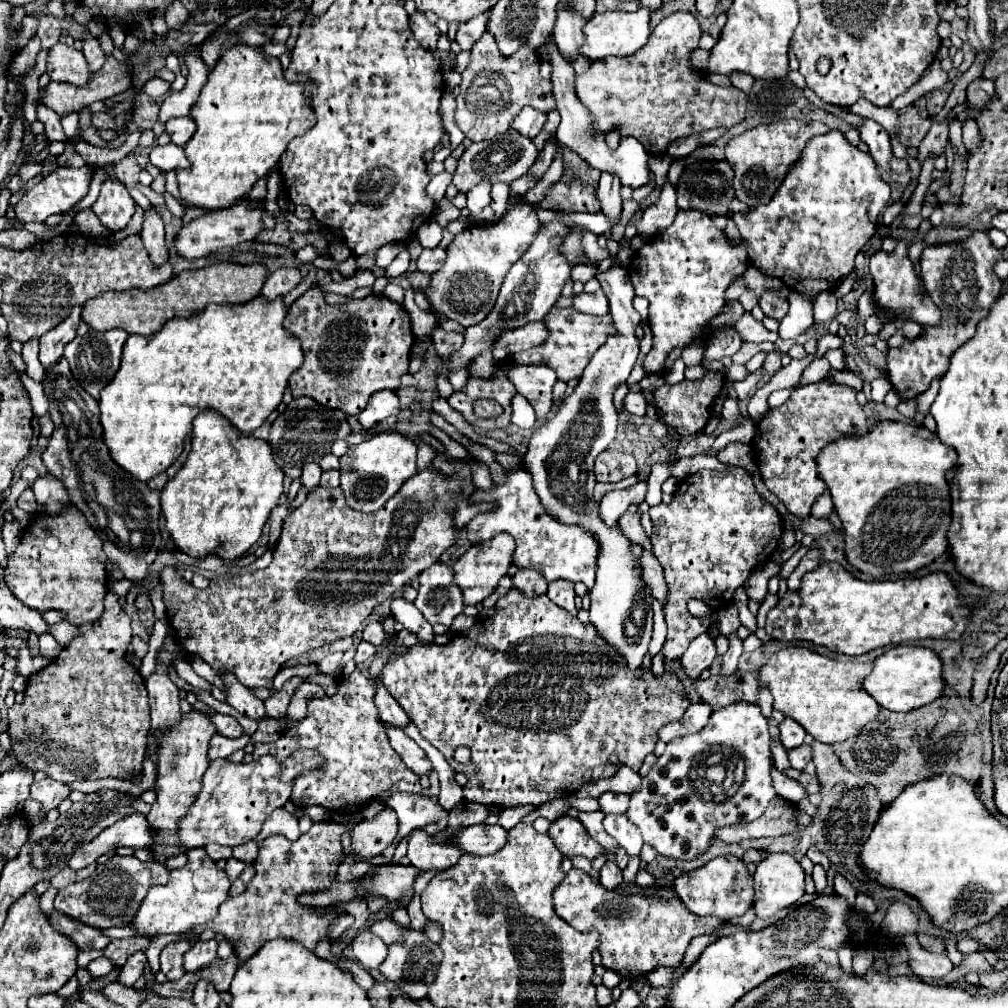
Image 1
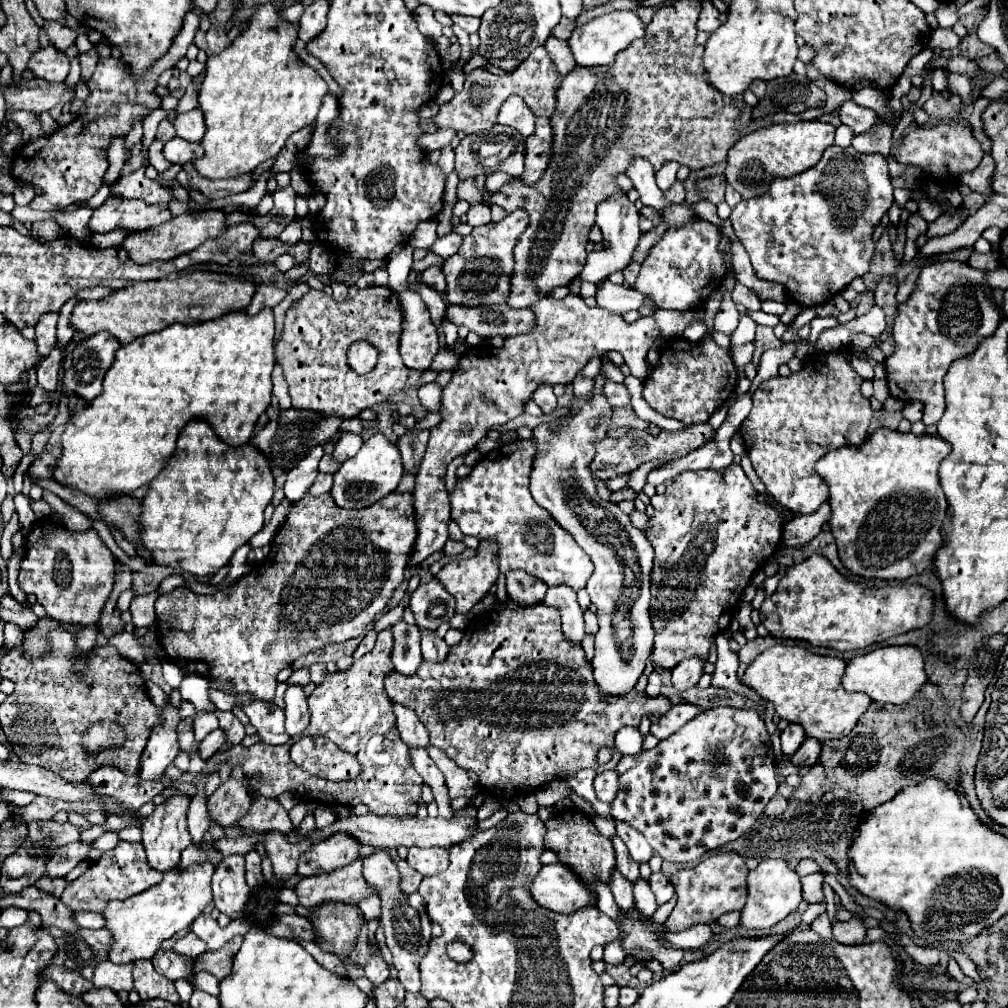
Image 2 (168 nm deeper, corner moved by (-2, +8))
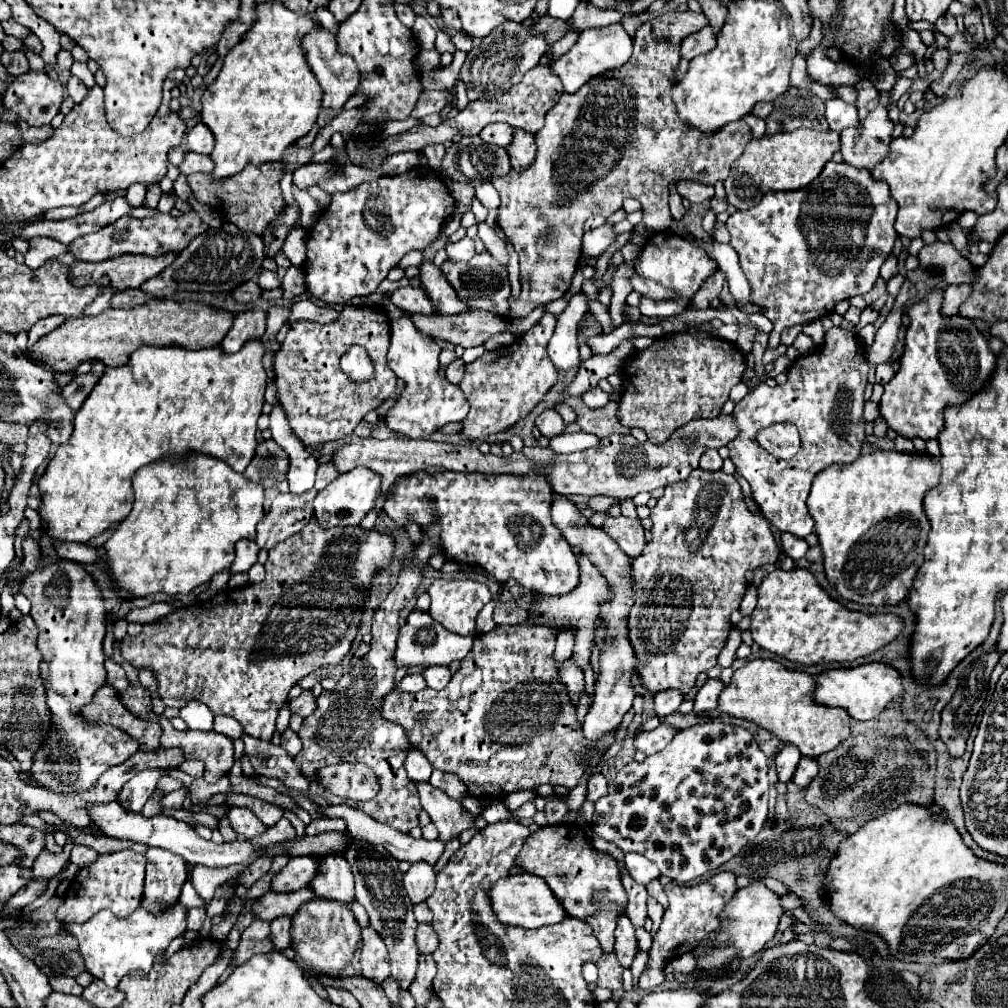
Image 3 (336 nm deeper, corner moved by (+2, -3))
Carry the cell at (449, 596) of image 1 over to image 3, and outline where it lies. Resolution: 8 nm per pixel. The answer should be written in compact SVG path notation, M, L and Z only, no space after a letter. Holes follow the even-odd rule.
M414 609L408 619L406 625L400 629L398 635L398 649L396 649L396 665L450 665L450 661L454 659L464 659L468 655L468 651L472 649L472 637L458 637L454 633L448 633L448 629L444 629L440 623L434 621L434 617L428 611L418 611Z

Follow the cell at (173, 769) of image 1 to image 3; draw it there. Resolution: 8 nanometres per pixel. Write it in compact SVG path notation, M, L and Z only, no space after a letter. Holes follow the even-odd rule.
M148 849L146 853L146 883L144 903L150 911L158 911L164 905L178 901L180 887L188 879L186 861L164 849Z

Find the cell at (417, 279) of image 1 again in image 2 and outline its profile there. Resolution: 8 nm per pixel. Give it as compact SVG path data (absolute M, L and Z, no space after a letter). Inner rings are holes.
M430 266L426 268L422 274L420 274L420 280L424 284L428 284L430 288L434 288L436 292L444 292L446 284L444 284L444 274L442 274L442 268L440 266Z

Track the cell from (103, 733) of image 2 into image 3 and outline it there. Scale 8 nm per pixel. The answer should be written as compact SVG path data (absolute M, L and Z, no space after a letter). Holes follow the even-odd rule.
M58 559L48 567L38 567L36 571L28 573L20 585L20 593L30 599L32 603L32 619L38 625L38 649L44 657L44 663L40 665L42 681L48 695L48 707L52 711L54 719L54 731L48 735L44 747L40 747L40 753L36 753L34 767L30 771L30 777L40 783L46 789L52 789L56 793L72 793L72 791L84 791L90 789L98 777L106 771L106 765L120 765L130 755L138 751L138 743L124 731L106 725L106 723L84 723L80 719L80 707L88 705L92 701L92 695L96 689L100 689L106 683L106 669L104 669L104 649L102 641L106 635L106 607L104 597L100 593L100 587L92 579L92 575L76 561L70 559Z

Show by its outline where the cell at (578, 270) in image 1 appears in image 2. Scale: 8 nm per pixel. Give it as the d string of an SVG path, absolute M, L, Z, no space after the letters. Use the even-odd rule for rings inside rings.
M618 196L616 200L610 198L606 202L602 202L596 210L596 224L604 236L604 250L598 252L590 252L586 266L580 274L580 280L588 280L588 282L600 282L604 278L608 278L612 272L616 270L624 270L630 262L632 262L632 252L638 244L640 238L640 226L638 226L638 210L632 202L628 202L626 196Z

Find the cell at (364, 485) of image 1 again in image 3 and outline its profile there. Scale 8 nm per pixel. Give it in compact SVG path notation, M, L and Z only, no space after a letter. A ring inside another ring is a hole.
M354 467L348 473L342 473L338 479L334 479L326 489L318 493L314 499L314 515L322 527L336 527L336 525L358 525L364 515L374 507L376 499L380 497L382 477L368 467Z

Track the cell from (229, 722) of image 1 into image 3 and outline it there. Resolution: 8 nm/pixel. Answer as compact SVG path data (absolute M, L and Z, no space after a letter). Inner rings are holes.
M149 711L149 721L157 722L164 729L160 745L162 747L178 747L184 753L184 759L198 759L206 765L204 779L208 783L216 783L224 771L232 769L234 763L234 741L228 735L199 730L177 731L166 717L157 716Z

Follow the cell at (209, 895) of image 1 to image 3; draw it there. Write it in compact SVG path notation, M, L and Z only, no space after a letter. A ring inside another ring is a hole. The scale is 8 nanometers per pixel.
M178 901L170 907L162 907L158 913L140 907L134 915L124 919L112 915L112 911L100 911L86 923L68 923L64 927L78 939L78 951L84 955L86 971L96 979L102 979L108 987L116 987L120 979L132 971L148 973L154 967L156 957L162 955L168 945L186 931L186 917L188 907Z

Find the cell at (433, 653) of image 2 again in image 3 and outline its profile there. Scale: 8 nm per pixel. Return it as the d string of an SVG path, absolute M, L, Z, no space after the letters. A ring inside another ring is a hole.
M430 665L422 675L424 675L430 689L440 691L440 689L444 689L448 685L448 681L452 677L452 671L448 667L442 667L442 665Z

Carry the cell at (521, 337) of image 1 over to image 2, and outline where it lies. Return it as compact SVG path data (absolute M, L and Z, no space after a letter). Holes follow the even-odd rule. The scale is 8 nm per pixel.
M450 304L446 308L444 320L456 324L456 326L466 326L468 330L476 332L482 338L492 338L492 336L516 336L520 332L526 332L532 328L534 314L530 308L522 310L512 310L508 304L492 304L492 306L480 306L480 308L464 308Z

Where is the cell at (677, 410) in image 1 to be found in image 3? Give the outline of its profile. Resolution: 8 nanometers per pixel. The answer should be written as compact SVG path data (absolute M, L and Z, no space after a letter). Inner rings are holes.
M690 333L662 335L622 369L624 395L618 419L630 429L644 429L650 443L666 443L678 427L694 419L716 417L730 389L742 381L744 369L744 353L726 339Z

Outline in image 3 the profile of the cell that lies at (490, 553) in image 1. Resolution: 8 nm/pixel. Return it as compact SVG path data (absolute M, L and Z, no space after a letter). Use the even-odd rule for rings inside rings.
M434 579L434 583L428 587L428 595L432 599L430 615L438 623L442 623L448 631L464 635L464 637L474 635L476 615L492 599L488 587L484 583L478 583L472 579Z

